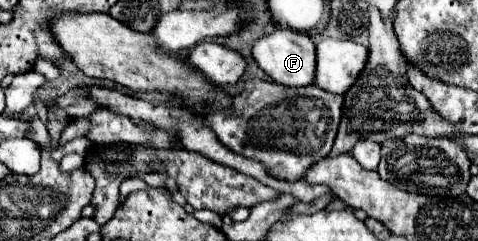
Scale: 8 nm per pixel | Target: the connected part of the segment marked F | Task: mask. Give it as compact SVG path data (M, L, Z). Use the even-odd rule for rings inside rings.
M276 27L272 33L266 33L254 41L252 57L258 63L258 67L274 83L288 85L288 87L304 87L304 85L310 85L314 81L316 53L314 53L314 43L310 39L310 35L306 35L306 33Z

